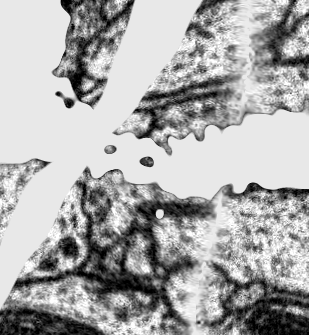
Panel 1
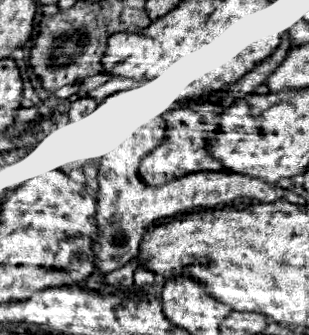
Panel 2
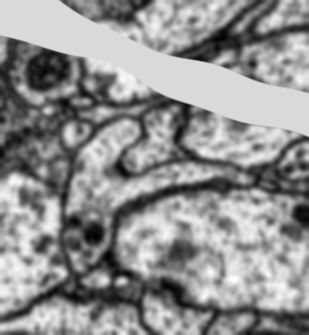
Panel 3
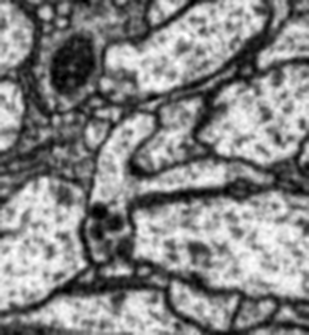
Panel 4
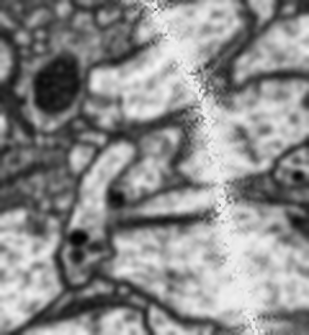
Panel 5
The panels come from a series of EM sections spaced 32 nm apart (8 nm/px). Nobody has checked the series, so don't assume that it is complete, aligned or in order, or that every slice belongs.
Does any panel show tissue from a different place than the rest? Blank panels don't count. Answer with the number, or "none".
none

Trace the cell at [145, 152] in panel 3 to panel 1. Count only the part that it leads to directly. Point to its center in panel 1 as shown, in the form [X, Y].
[186, 125]

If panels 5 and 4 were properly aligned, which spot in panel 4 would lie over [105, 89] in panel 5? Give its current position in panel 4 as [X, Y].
[119, 66]

